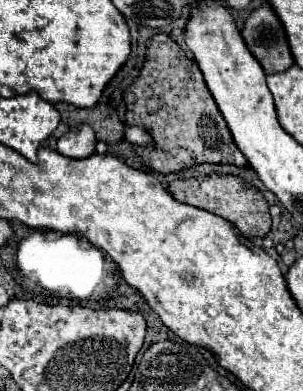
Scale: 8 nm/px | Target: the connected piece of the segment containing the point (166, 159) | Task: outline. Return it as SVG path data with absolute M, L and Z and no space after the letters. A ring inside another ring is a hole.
M160 33L148 41L144 69L124 95L128 125L142 125L152 133L156 147L134 147L142 161L158 173L174 173L192 169L200 163L232 163L248 167L248 159L236 147L232 133L208 91L196 61L186 57L182 47L168 35Z

